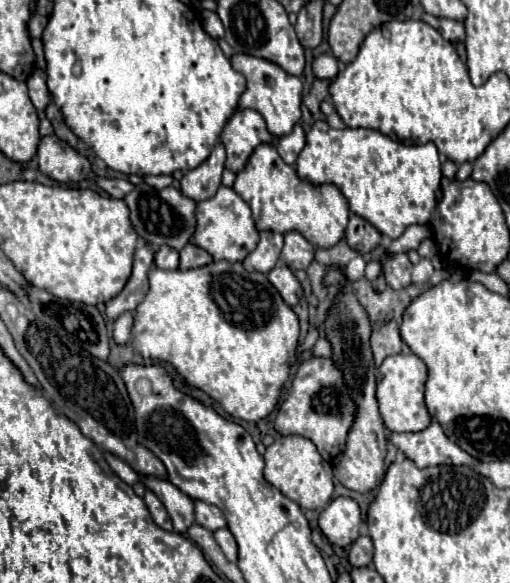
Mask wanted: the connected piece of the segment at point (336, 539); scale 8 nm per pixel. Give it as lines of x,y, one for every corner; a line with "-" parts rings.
336,498
322,510
318,526
322,534
336,546
350,546
360,534
360,508
352,498

